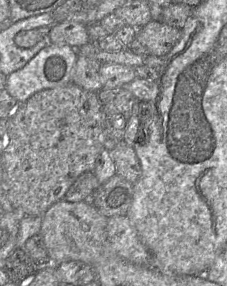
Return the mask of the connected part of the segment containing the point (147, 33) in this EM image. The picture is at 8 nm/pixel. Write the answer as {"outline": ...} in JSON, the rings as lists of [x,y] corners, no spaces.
{"outline":[[[157,20],[149,21],[137,31],[137,38],[148,50],[148,53],[158,57],[167,55],[181,35],[181,28]]]}

